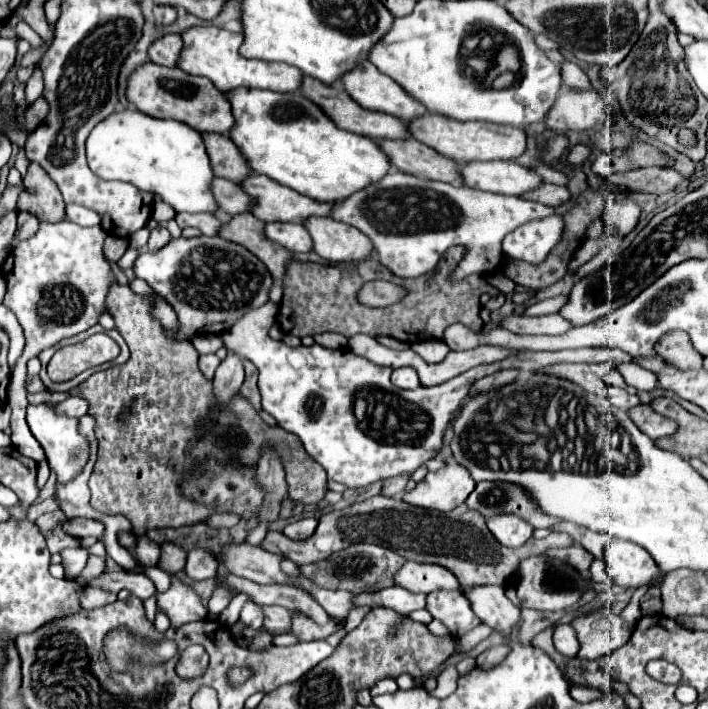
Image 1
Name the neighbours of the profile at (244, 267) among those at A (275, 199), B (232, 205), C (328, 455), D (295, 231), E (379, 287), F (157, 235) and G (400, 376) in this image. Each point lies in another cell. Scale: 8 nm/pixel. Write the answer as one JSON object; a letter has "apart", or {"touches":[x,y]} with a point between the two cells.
{"A":"apart","B":"apart","C":{"touches":[244,315]},"D":"apart","E":"apart","F":{"touches":[159,248]},"G":"apart"}

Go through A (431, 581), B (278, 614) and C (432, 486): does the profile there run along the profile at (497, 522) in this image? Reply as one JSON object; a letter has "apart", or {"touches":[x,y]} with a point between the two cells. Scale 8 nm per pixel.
{"A":"apart","B":"apart","C":"apart"}

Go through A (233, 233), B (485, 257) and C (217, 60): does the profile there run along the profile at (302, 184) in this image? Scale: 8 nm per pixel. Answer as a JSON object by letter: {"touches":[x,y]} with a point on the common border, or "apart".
{"A":"apart","B":{"touches":[362,188]},"C":{"touches":[263,89]}}

